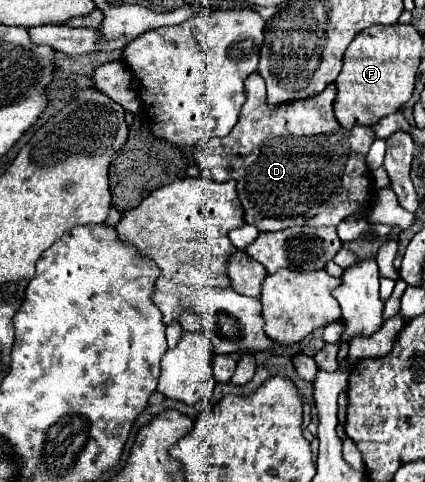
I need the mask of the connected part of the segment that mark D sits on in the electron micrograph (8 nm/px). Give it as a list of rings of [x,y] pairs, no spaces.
[[[250,74],[244,84],[246,102],[232,132],[226,138],[200,142],[194,150],[196,162],[200,164],[204,176],[216,182],[234,178],[238,182],[238,198],[244,206],[244,220],[248,224],[254,224],[260,232],[286,230],[296,224],[338,226],[342,220],[362,214],[372,192],[366,154],[376,136],[372,136],[372,130],[368,126],[354,126],[352,132],[342,130],[334,116],[336,86],[328,84],[326,90],[314,98],[282,104],[272,110],[266,104],[266,84],[260,74]]]

